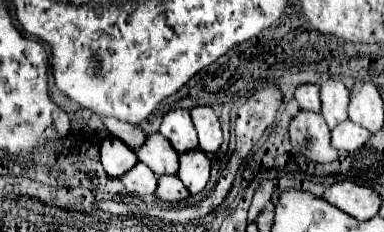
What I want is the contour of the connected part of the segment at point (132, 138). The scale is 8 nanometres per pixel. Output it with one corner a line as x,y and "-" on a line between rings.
107,117
103,119
105,127
109,129
111,135
115,135
117,139
125,141
131,149
135,147
141,147
143,141
145,141
145,133
137,127
137,125
131,125
131,123
125,123
125,121
119,121
119,119
113,119
113,117

